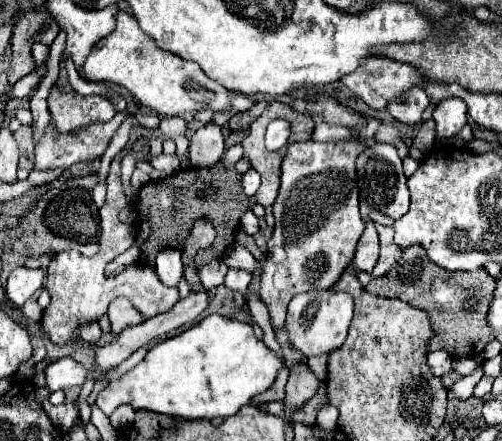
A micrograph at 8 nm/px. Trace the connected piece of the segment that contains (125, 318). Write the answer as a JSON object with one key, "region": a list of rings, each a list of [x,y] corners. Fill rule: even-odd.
{"region":[[[114,299],[108,307],[108,317],[110,317],[110,323],[112,323],[112,331],[118,335],[124,327],[128,325],[136,325],[136,323],[142,323],[144,319],[140,317],[140,313],[130,305],[128,299]]]}

